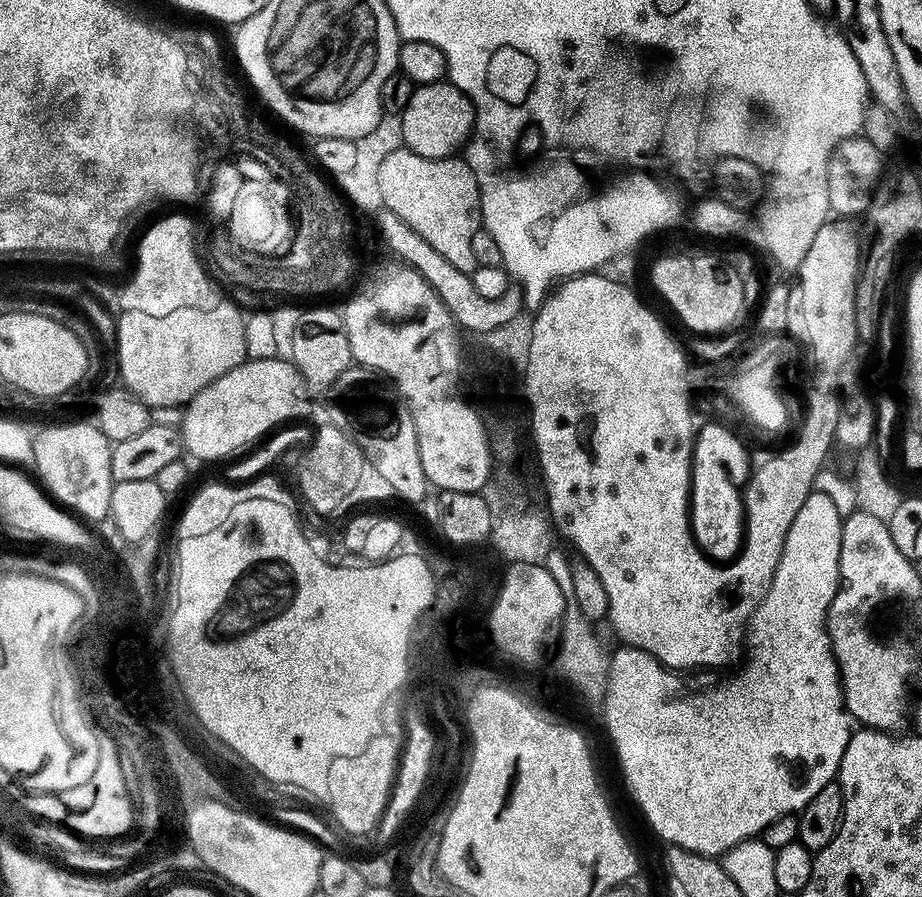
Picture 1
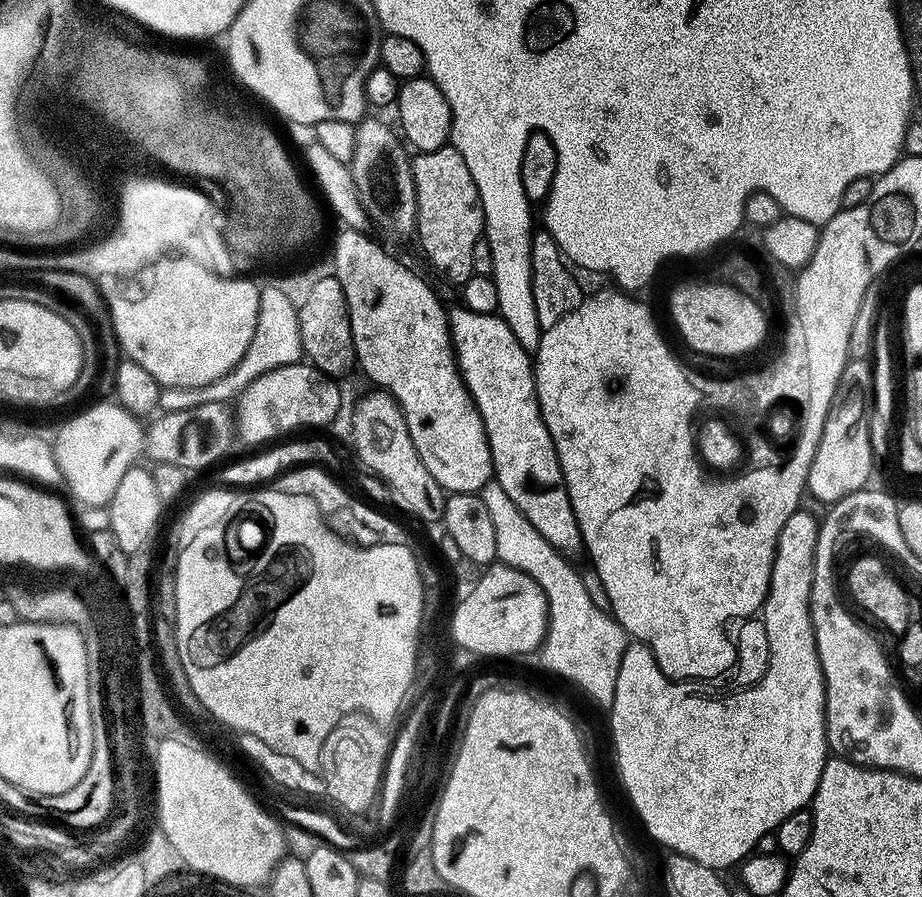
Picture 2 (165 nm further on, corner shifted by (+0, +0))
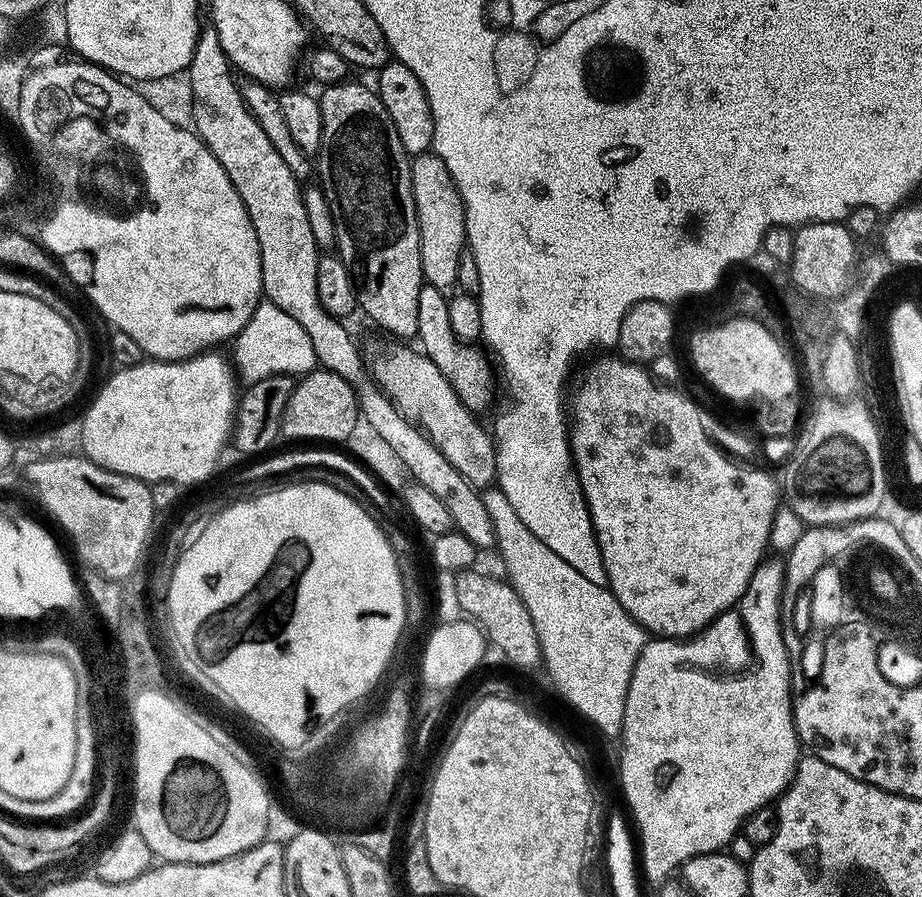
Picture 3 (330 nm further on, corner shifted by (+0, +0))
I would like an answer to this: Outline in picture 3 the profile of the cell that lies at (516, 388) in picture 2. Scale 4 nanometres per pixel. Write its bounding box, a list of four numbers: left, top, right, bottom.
[417,285,493,413]

